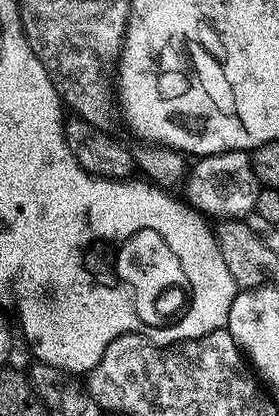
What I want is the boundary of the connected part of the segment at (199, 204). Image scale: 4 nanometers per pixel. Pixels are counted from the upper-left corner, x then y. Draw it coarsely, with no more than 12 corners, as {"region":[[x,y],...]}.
{"region":[[246,150],[195,159],[187,201],[243,219],[262,189]]}

